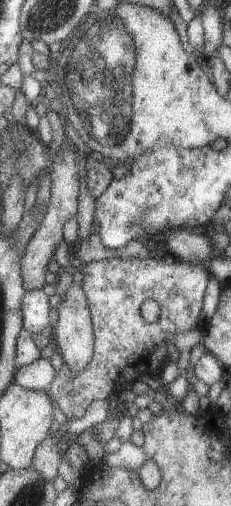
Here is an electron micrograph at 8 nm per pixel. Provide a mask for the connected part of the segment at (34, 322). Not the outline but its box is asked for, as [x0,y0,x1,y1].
[21,289,49,334]

